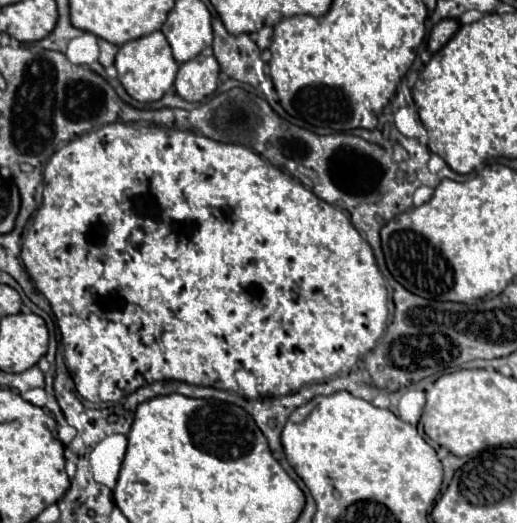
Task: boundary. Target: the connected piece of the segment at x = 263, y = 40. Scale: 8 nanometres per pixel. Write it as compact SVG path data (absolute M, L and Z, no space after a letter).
M264 26L258 31L256 37L256 44L260 50L265 50L269 47L273 35L273 28L269 26Z

